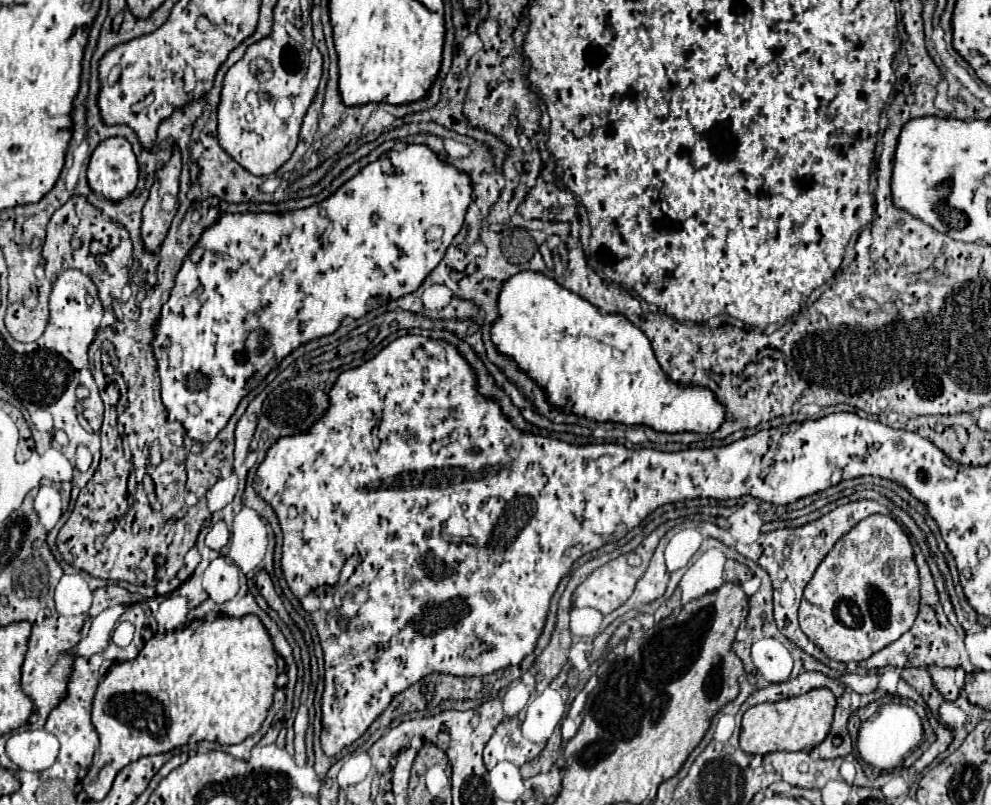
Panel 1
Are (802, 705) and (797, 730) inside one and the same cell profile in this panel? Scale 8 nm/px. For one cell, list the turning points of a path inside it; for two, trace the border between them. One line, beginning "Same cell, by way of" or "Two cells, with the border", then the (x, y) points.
Same cell, by way of (796, 724)

